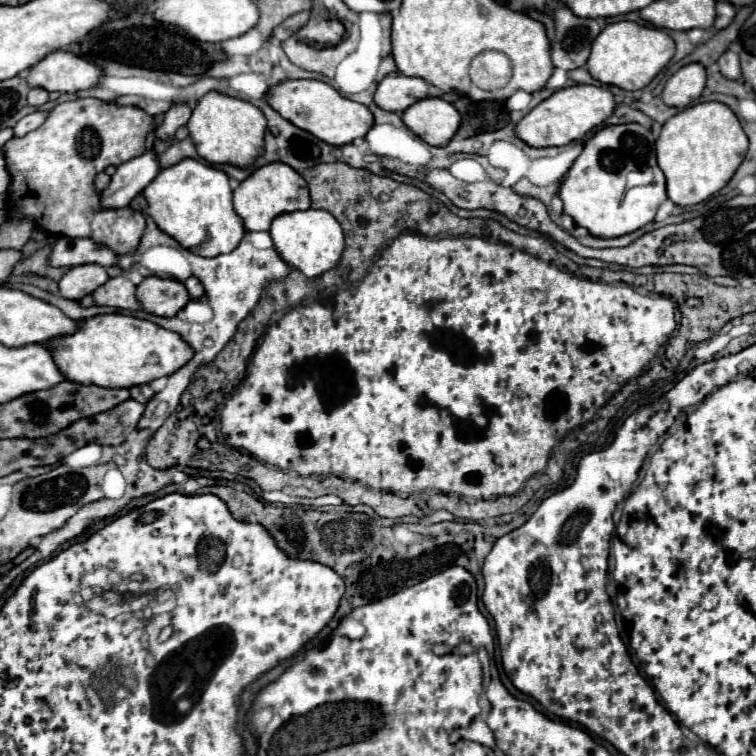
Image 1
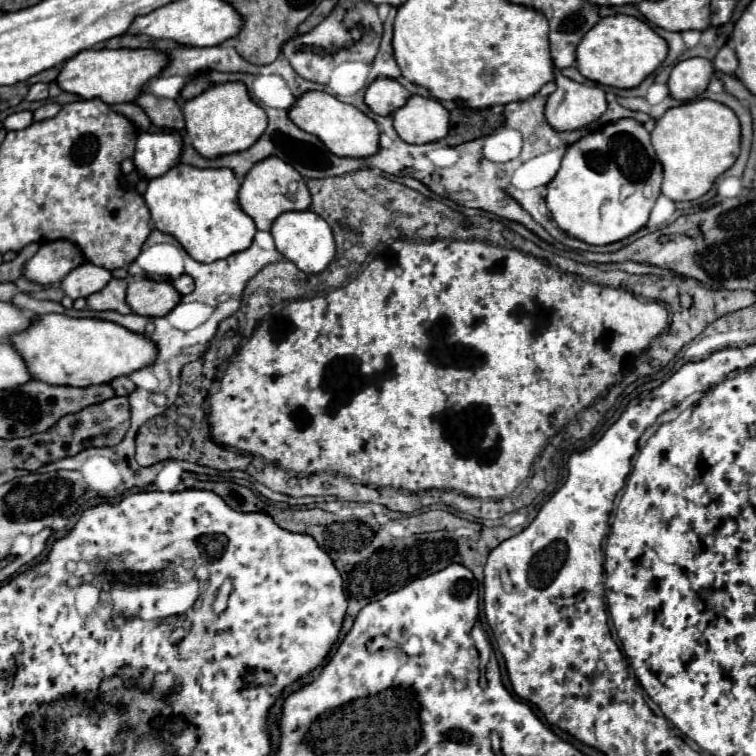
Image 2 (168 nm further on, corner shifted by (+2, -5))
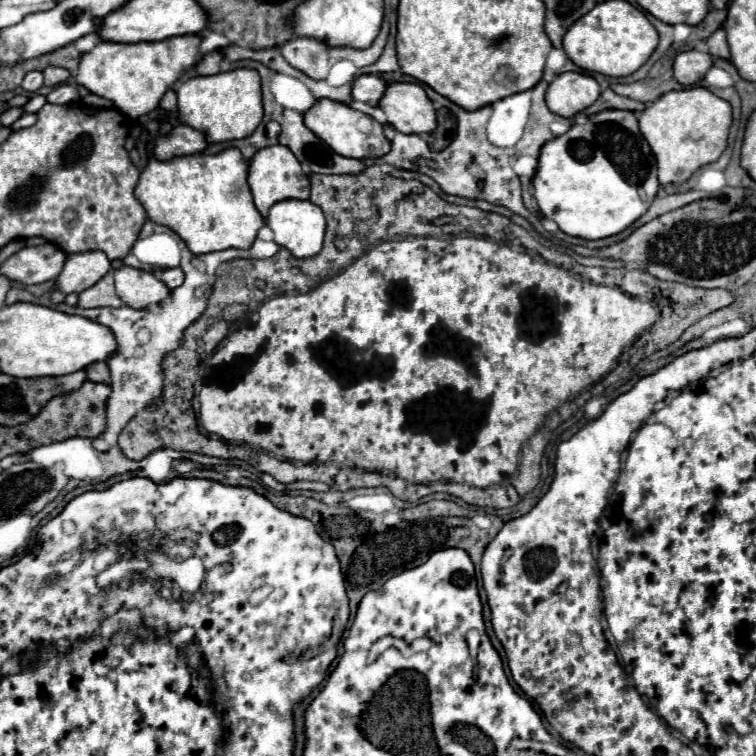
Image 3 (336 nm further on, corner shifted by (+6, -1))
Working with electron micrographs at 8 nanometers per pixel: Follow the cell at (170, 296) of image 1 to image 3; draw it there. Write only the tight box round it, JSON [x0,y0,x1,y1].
[112,265,170,309]

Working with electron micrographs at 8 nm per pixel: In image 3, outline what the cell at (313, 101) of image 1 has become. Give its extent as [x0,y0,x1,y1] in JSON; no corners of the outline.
[304,99,390,159]

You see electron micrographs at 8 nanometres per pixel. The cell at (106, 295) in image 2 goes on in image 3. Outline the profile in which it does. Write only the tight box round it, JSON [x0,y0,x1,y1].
[78,273,122,307]

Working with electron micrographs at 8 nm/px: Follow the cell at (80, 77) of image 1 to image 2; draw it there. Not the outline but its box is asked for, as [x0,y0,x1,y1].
[56,49,168,105]

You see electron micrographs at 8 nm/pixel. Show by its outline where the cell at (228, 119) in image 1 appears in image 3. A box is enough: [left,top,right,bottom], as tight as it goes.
[178,69,262,143]

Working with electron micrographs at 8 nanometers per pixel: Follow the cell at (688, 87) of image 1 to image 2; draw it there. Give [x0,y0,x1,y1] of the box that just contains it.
[668,57,714,101]

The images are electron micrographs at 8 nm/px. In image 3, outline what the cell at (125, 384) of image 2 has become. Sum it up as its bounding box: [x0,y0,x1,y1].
[84,361,110,383]

